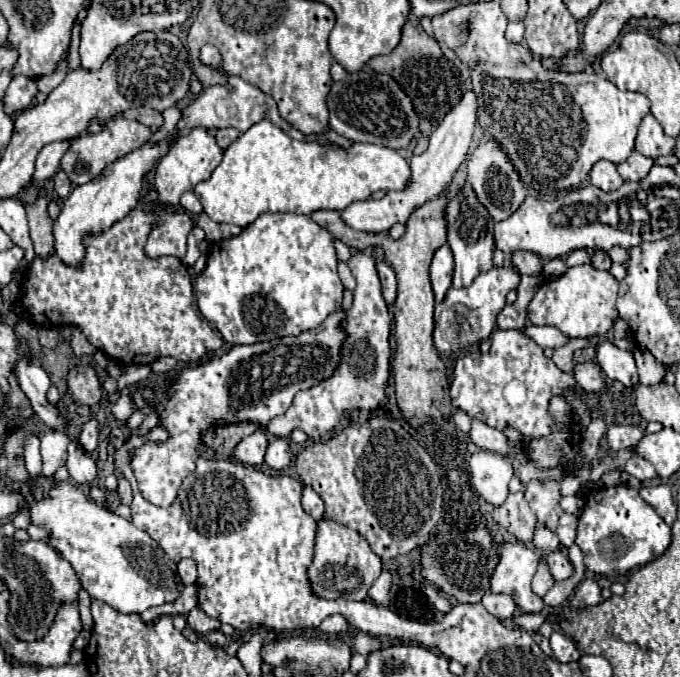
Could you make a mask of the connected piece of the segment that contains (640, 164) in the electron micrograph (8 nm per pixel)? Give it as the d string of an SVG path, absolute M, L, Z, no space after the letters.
M633 151L625 163L617 165L617 171L625 181L643 181L651 167L653 167L653 159Z

